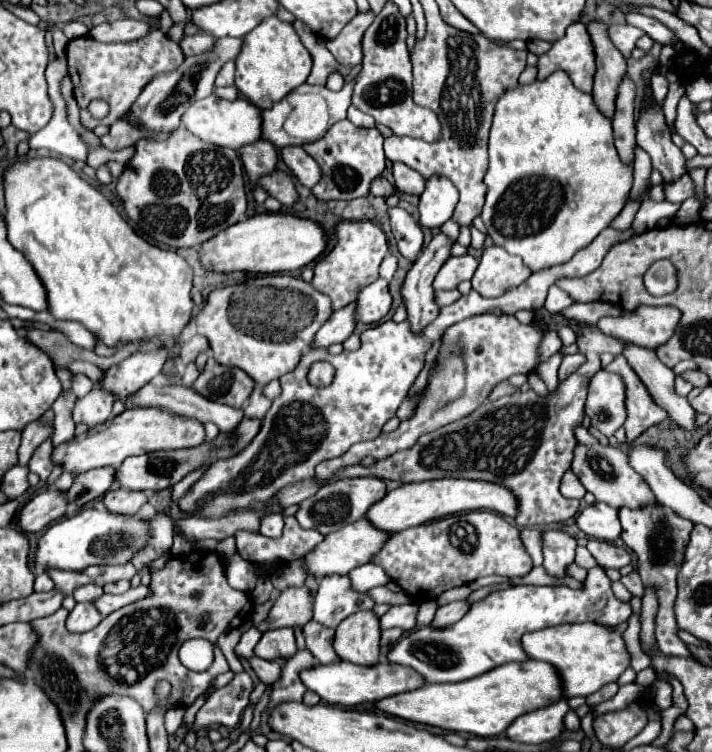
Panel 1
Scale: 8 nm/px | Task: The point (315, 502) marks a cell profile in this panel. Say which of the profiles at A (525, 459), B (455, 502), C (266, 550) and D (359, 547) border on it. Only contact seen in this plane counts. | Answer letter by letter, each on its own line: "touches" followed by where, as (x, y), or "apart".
A: touches (359, 477)
B: touches (374, 504)
C: touches (308, 528)
D: touches (344, 525)

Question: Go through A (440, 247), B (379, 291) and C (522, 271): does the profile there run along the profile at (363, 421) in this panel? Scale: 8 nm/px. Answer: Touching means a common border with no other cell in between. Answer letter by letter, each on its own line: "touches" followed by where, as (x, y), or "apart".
A: touches (425, 327)
B: touches (379, 322)
C: touches (504, 292)

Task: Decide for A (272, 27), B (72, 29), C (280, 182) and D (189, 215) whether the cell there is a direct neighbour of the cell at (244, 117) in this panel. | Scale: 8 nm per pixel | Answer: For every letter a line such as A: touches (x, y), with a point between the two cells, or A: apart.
A: touches (251, 102)
B: apart
C: apart
D: touches (208, 142)

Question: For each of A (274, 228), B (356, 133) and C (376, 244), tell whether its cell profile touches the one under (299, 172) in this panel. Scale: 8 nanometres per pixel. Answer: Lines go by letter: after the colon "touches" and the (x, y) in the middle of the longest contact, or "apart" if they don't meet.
A: apart
B: touches (317, 164)
C: apart

